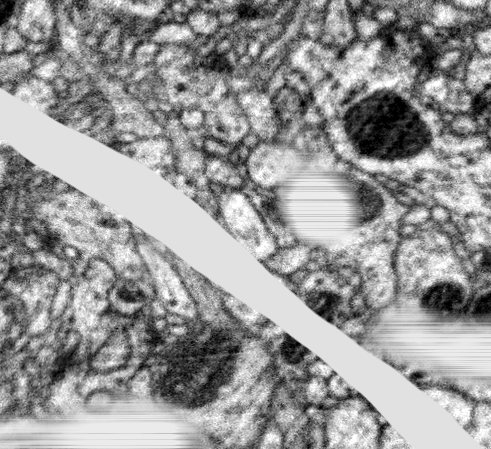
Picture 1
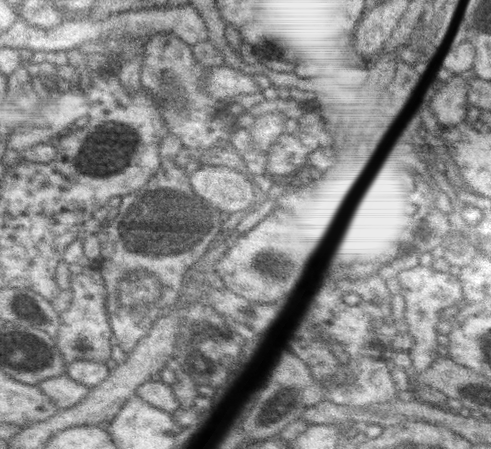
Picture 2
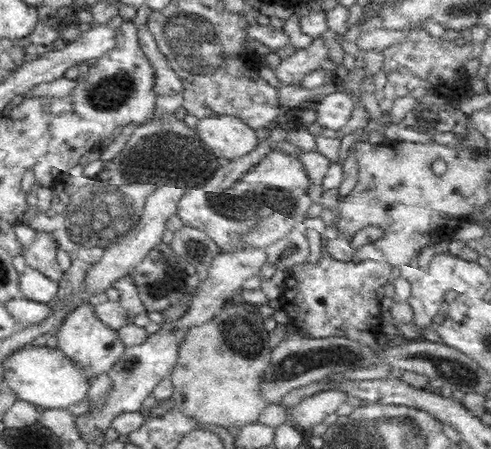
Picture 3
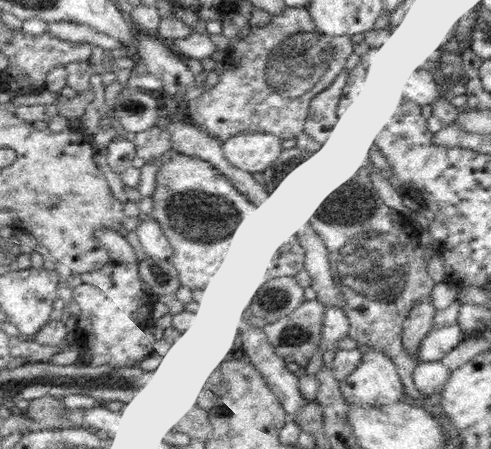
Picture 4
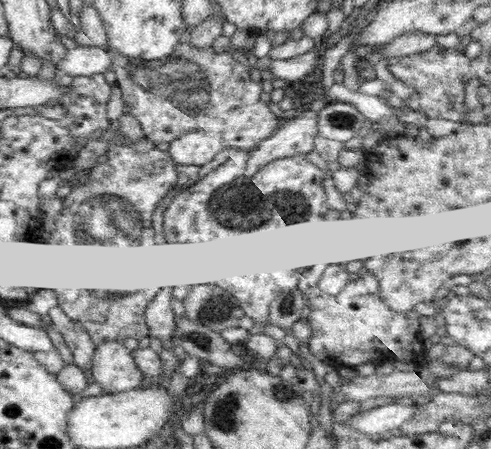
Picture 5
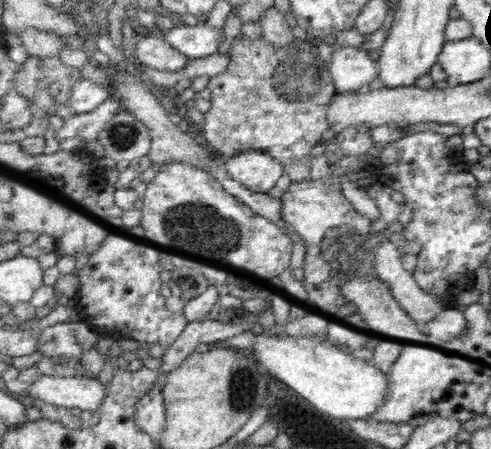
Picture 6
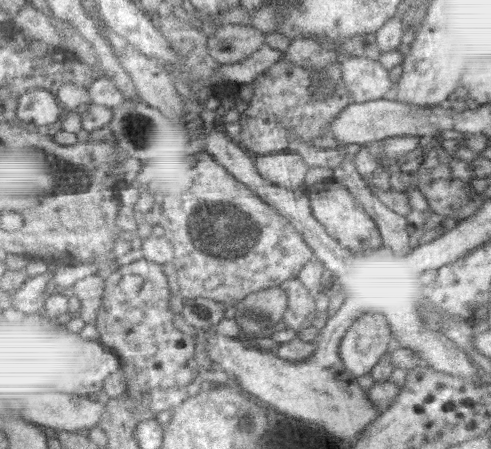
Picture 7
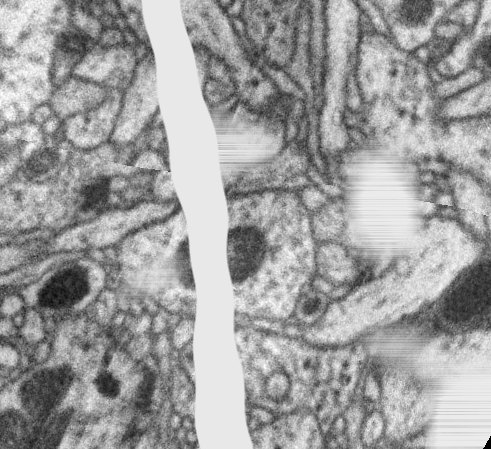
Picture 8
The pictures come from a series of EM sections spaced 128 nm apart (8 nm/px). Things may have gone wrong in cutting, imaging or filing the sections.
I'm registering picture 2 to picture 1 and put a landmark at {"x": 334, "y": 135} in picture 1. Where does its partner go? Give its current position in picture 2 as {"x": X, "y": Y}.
{"x": 160, "y": 155}

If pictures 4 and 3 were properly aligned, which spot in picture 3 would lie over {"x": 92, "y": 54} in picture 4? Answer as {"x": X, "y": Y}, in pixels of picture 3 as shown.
{"x": 389, "y": 56}

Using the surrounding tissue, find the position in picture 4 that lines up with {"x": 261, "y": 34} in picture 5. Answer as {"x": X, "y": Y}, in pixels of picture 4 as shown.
{"x": 213, "y": 9}

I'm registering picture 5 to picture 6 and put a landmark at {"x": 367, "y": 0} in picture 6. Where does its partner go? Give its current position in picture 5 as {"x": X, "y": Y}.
{"x": 108, "y": 21}

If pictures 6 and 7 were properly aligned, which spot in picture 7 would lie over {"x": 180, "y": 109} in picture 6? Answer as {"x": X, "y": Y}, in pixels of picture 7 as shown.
{"x": 207, "y": 110}

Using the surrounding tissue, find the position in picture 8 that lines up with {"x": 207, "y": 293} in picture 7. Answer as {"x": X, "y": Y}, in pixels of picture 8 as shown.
{"x": 295, "y": 297}

